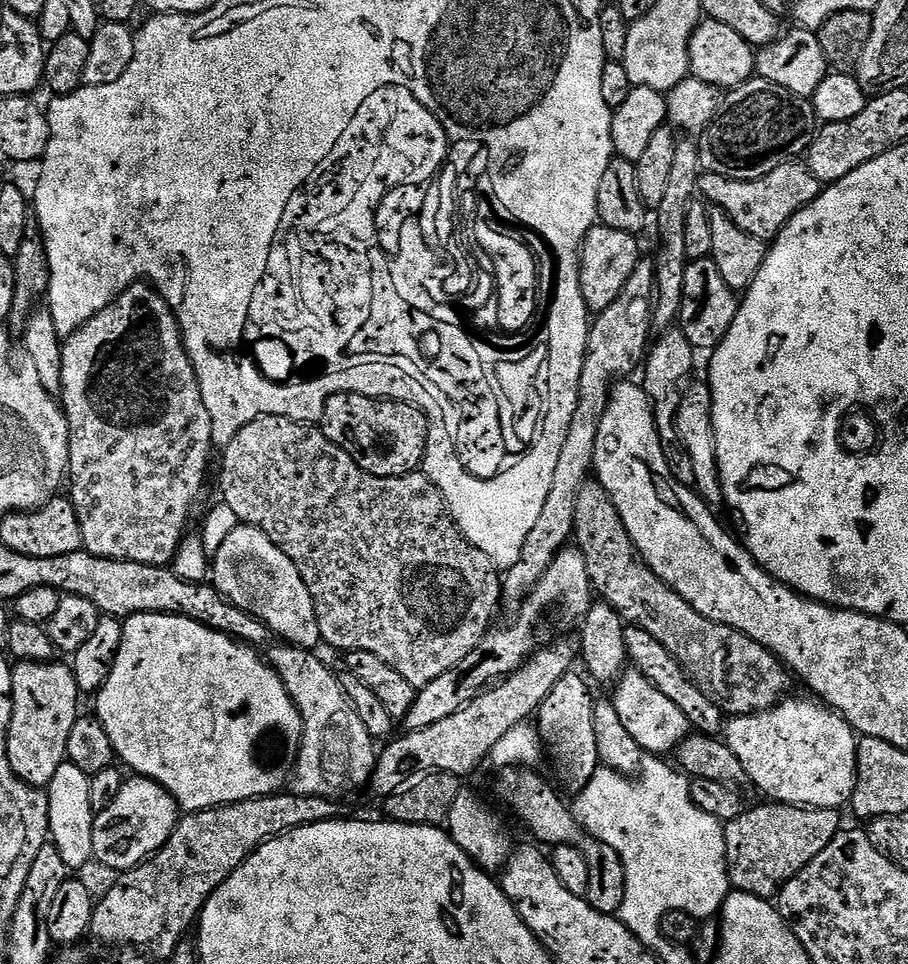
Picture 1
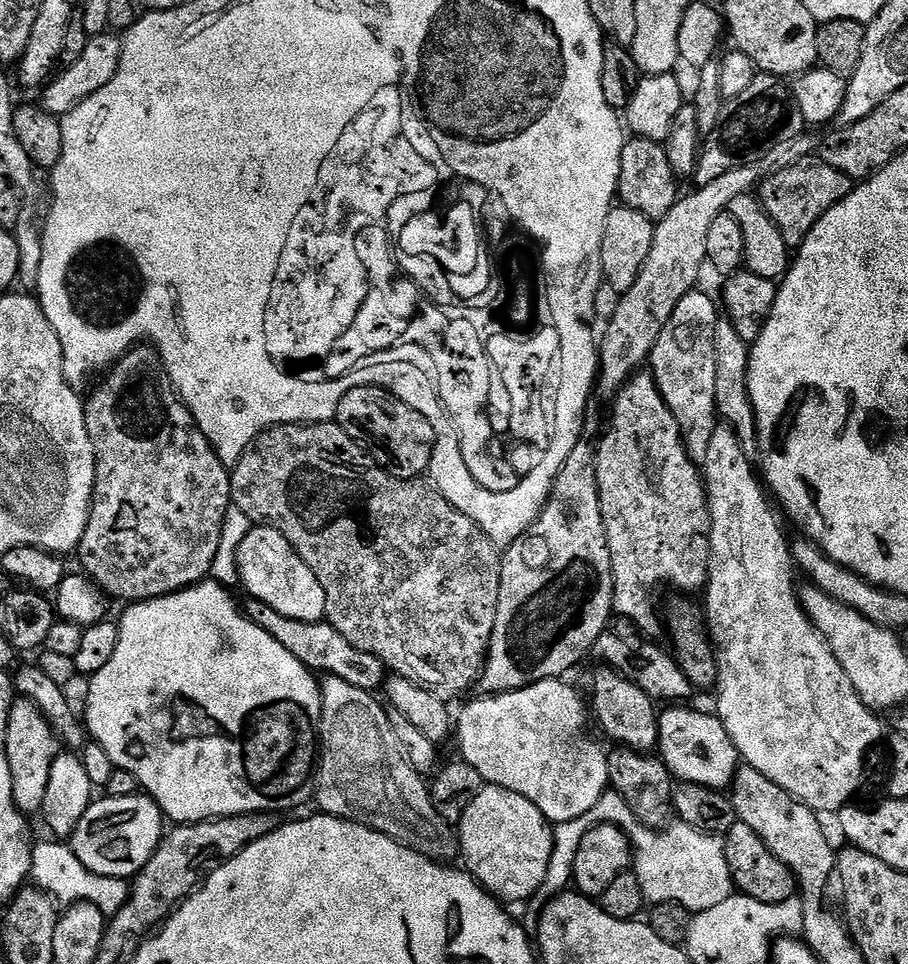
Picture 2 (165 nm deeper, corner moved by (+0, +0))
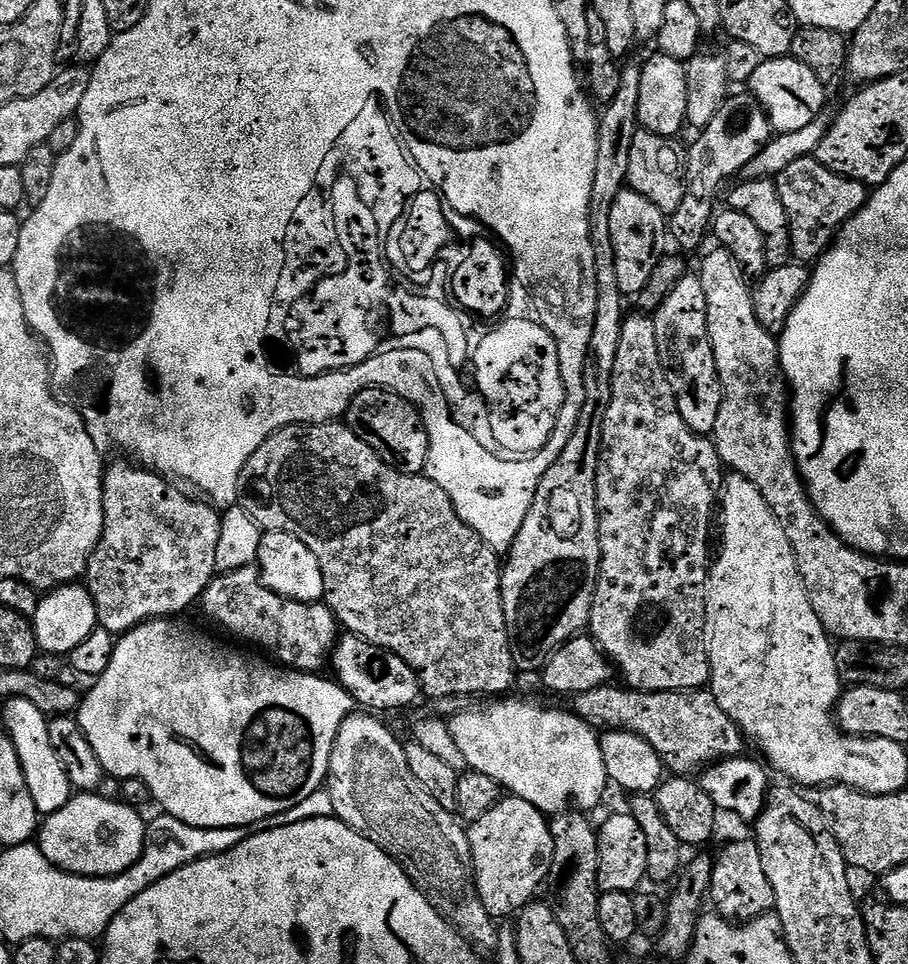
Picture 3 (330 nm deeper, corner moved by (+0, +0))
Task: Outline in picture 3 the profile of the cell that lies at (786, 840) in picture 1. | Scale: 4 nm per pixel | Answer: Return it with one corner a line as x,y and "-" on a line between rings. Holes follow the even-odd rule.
755,839
736,840
728,844
715,857
712,866
711,903
716,903
715,911
725,918
735,918
740,922
755,920
757,916
767,916
775,909
776,898
770,878
762,866
762,854

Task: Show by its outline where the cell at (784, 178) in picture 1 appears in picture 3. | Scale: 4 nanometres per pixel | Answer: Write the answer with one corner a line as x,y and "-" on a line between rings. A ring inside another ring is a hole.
815,156
798,158
798,162
786,166
786,170
782,170
782,174
778,174
774,179
778,198
782,198
782,206
786,209
786,218
790,222
790,246
792,259
796,262
819,260
835,240
840,227
854,214
858,214
858,210
862,210
870,195
869,185
858,182
854,178
846,178
842,174
834,174
834,170
822,166
822,162
818,162

